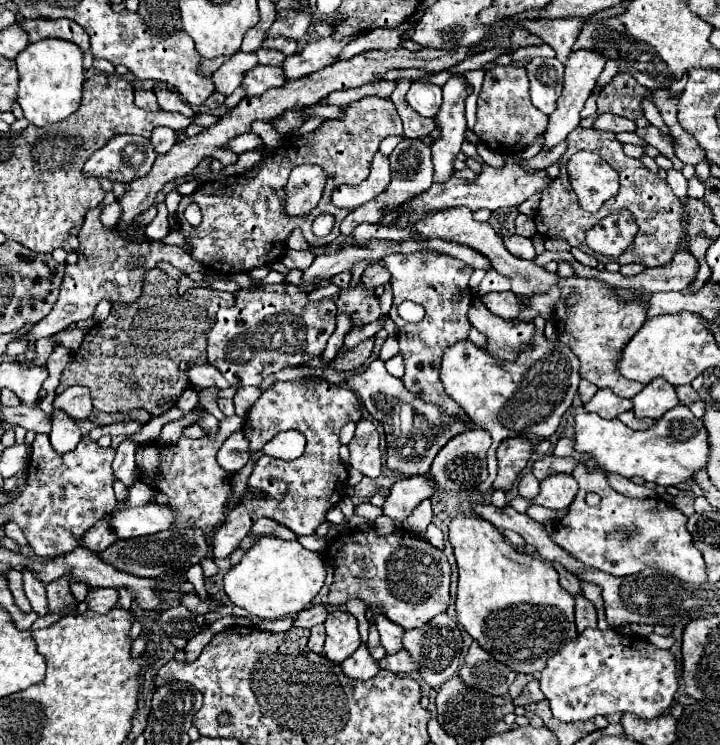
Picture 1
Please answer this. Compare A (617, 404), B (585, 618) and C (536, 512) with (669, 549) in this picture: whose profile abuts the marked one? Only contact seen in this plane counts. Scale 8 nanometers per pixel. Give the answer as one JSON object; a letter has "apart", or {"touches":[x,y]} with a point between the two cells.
{"A":"apart","B":"apart","C":{"touches":[561,518]}}

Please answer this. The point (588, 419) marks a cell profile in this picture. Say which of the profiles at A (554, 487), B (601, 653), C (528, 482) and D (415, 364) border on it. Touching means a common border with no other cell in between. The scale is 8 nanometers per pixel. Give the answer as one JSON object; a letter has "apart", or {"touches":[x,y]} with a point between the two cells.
{"A":"apart","B":"apart","C":"apart","D":"apart"}

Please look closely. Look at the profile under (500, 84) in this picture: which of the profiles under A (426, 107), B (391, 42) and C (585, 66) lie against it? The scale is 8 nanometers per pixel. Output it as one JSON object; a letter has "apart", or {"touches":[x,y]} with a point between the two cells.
{"A":"apart","B":"apart","C":{"touches":[546,125]}}

